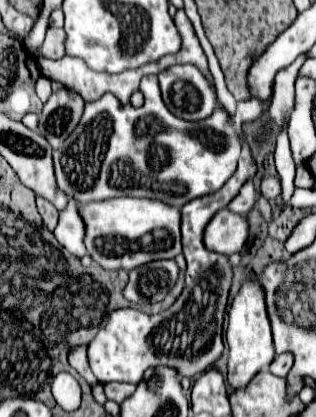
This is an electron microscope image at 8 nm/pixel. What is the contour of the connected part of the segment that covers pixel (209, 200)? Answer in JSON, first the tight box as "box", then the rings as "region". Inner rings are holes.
{"box":[87,142,255,384],"region":[[[247,142],[241,146],[241,158],[233,178],[227,180],[223,190],[195,198],[181,208],[181,234],[183,234],[183,256],[187,260],[185,288],[177,302],[161,314],[143,314],[133,308],[121,308],[109,314],[107,324],[99,330],[97,338],[87,346],[91,372],[99,382],[131,382],[139,384],[145,370],[155,370],[161,366],[173,366],[181,376],[193,378],[205,372],[217,362],[223,352],[223,316],[227,306],[227,294],[231,286],[231,264],[227,256],[209,252],[203,246],[203,230],[207,222],[225,208],[231,198],[239,192],[245,180],[255,174],[255,160]]]}

